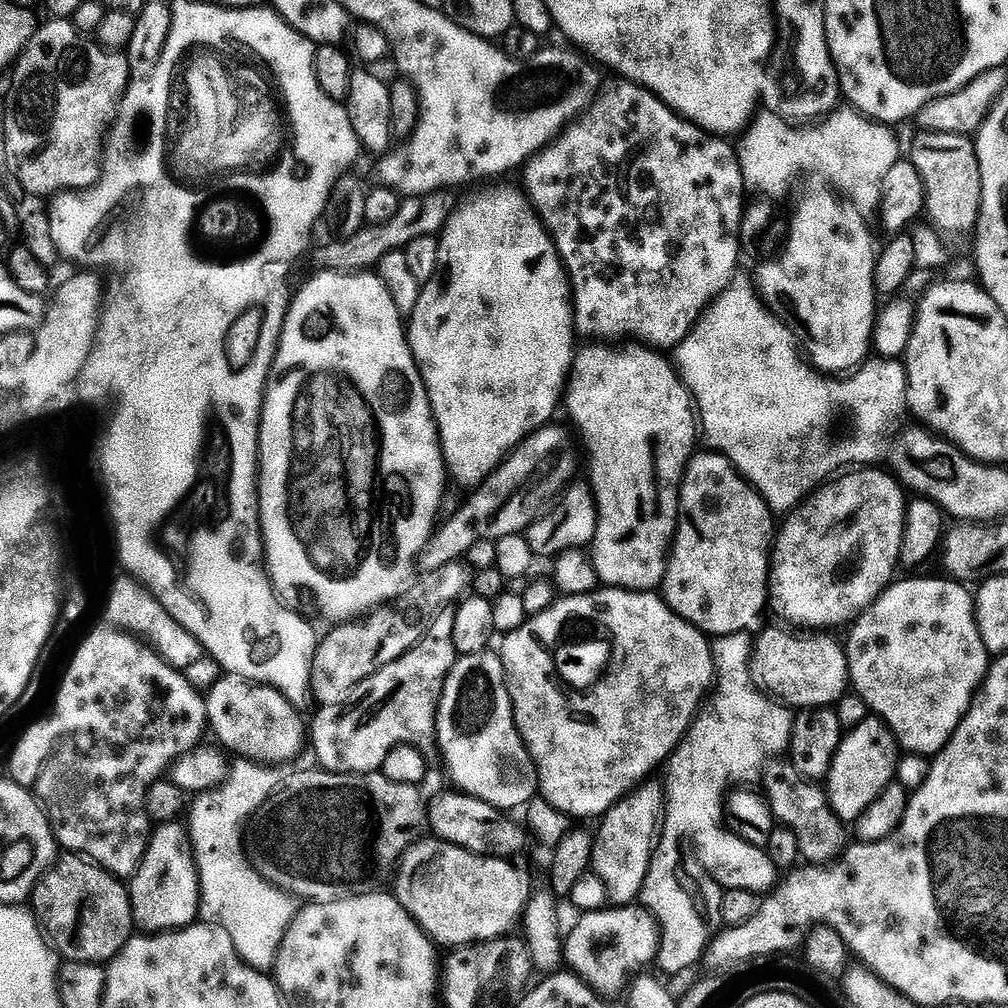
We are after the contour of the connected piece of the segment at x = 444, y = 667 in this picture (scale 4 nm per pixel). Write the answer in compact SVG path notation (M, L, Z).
M445 606L439 609L422 639L410 651L402 654L402 658L390 662L390 666L382 666L382 670L375 672L371 680L363 680L348 697L346 707L344 704L335 704L317 711L318 714L313 718L312 724L310 720L310 748L316 751L316 756L320 759L319 767L323 771L349 774L381 771L386 762L386 754L390 754L390 750L394 750L400 744L414 746L429 762L435 761L434 758L437 759L436 712L440 708L440 699L448 676L458 659L452 641L455 617L455 607Z

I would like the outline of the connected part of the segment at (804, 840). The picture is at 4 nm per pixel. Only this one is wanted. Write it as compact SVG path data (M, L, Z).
M777 763L775 765L777 768L773 767L762 780L766 799L772 806L772 815L783 827L790 828L795 832L801 857L809 865L831 865L845 851L845 825L836 817L836 811L828 802L828 793L819 783L811 782L798 775L791 763L780 763Z

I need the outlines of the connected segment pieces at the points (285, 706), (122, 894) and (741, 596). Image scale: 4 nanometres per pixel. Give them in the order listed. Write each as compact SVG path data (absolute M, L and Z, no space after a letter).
M231 674L223 677L212 689L207 689L208 722L211 735L216 735L232 752L237 752L237 757L245 761L269 766L268 764L288 764L303 748L306 748L306 724L300 721L297 705L286 699L281 692L274 688L253 684L241 680L239 676Z
M76 854L61 855L56 863L45 872L42 879L36 883L36 889L30 897L31 911L41 929L46 933L51 947L65 961L103 965L105 962L111 962L127 946L134 935L132 898L129 889L125 885L123 888L120 884L123 883L112 873Z
M715 450L697 451L688 461L688 467L684 469L684 479L680 481L680 519L676 522L676 534L674 543L670 549L668 569L664 575L662 585L662 599L672 611L677 612L686 622L694 625L699 632L703 632L712 638L738 634L739 632L751 633L752 628L759 629L760 615L766 612L766 603L769 601L767 593L768 577L770 575L770 549L774 544L774 513L768 507L768 503L760 497L759 492L736 471L736 467L725 456Z

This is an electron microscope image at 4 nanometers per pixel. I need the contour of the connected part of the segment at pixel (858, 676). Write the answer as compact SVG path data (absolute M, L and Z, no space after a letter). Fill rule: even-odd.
M951 578L944 580L900 580L888 585L881 592L880 597L868 608L860 613L858 619L851 625L852 633L846 640L846 651L848 654L848 675L850 677L851 687L855 695L860 696L868 703L869 709L879 719L887 724L893 736L896 737L896 743L905 753L919 754L929 758L935 757L937 752L943 750L946 742L954 734L954 730L962 722L962 718L972 707L974 697L978 689L983 685L985 676L988 675L990 667L990 653L982 642L982 634L976 625L976 605L974 603L973 593L967 592L963 583L957 582Z

